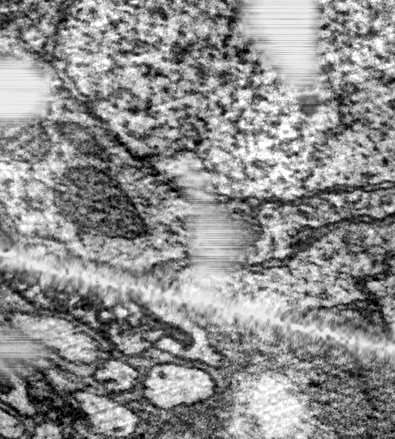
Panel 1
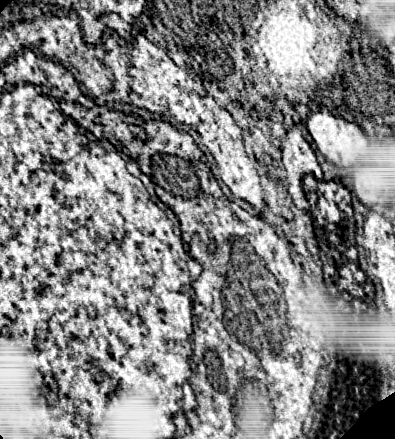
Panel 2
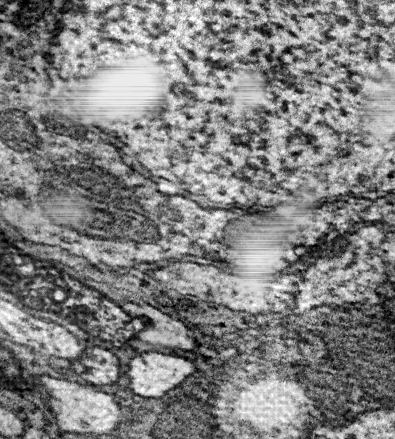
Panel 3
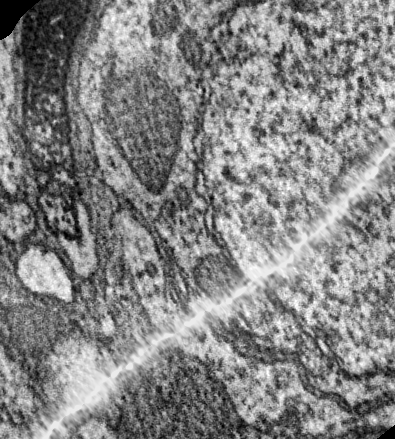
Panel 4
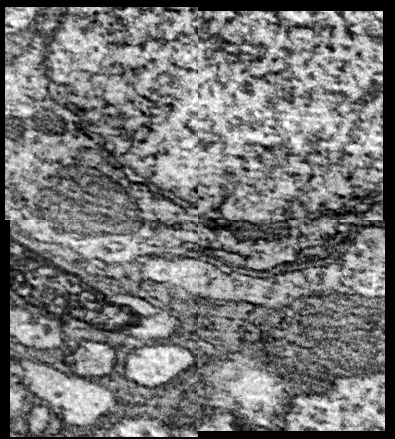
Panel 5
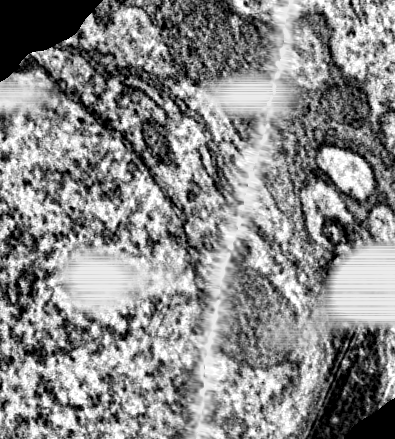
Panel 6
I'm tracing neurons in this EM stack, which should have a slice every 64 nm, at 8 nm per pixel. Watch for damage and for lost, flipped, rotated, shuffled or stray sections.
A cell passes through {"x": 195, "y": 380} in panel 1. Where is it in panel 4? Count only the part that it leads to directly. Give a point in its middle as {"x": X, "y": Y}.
{"x": 39, "y": 267}

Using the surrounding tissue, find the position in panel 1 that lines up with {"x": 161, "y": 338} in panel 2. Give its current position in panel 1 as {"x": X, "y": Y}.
{"x": 129, "y": 111}

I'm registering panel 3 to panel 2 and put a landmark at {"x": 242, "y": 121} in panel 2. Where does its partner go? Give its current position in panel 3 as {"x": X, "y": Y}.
{"x": 241, "y": 319}

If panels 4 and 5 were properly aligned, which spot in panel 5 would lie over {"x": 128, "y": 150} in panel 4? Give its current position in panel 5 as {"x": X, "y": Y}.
{"x": 109, "y": 228}

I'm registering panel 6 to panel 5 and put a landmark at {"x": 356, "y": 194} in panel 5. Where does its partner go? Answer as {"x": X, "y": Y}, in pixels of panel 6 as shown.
{"x": 65, "y": 110}

